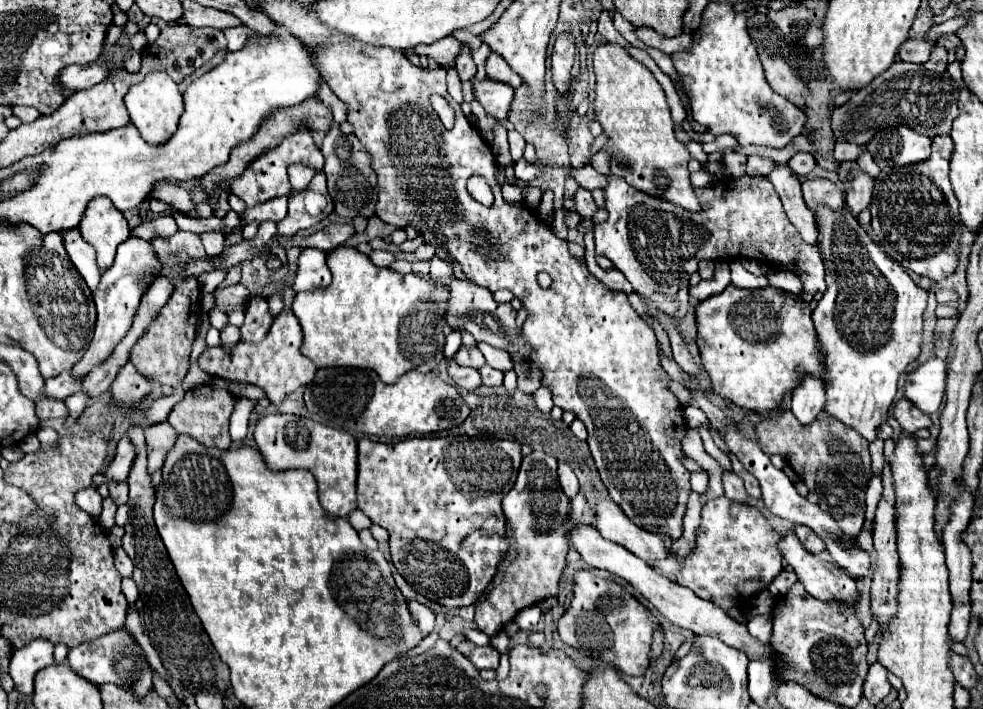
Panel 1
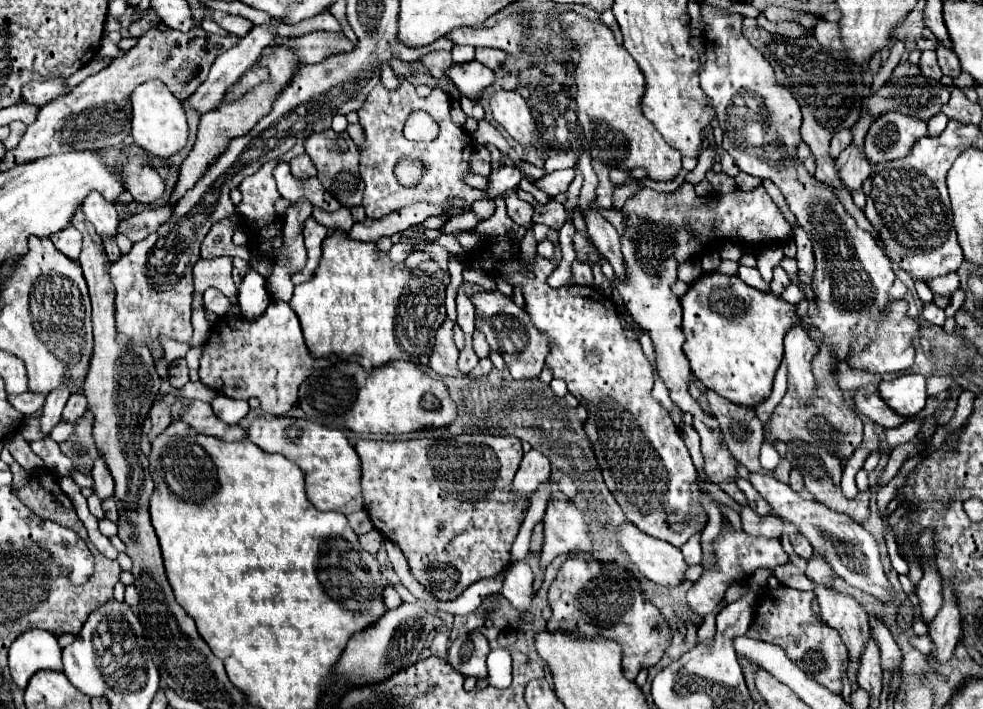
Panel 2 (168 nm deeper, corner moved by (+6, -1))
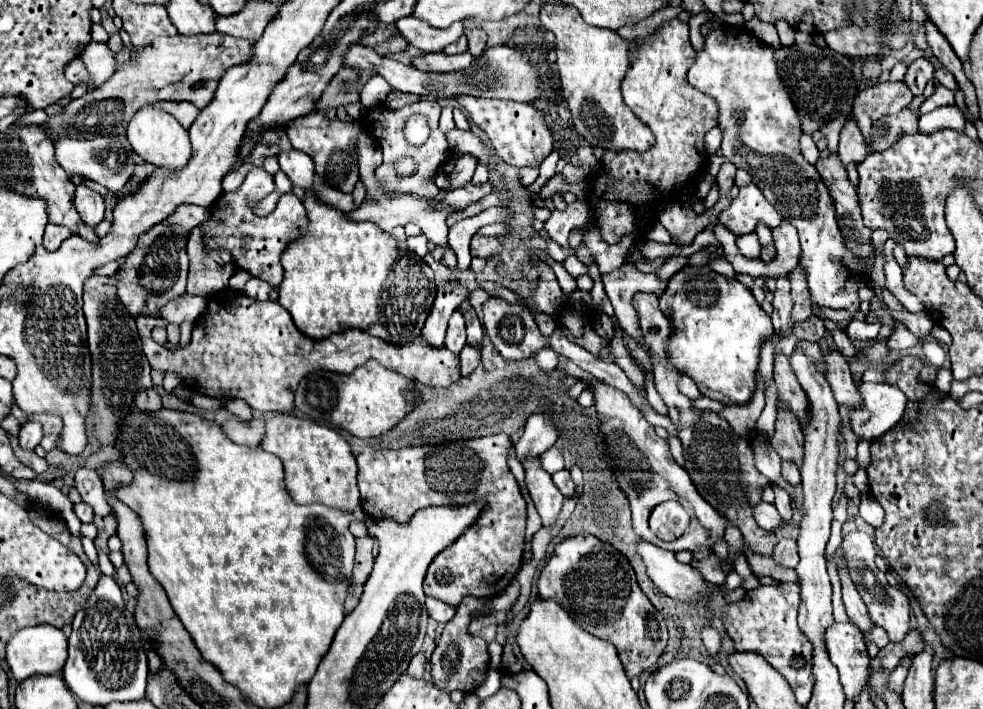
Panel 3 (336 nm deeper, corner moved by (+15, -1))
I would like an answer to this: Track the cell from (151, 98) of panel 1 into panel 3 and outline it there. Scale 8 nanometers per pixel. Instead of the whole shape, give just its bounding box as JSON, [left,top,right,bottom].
[127,105,191,171]

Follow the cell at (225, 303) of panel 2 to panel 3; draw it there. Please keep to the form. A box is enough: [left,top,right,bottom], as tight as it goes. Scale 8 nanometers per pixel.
[159,293,205,325]

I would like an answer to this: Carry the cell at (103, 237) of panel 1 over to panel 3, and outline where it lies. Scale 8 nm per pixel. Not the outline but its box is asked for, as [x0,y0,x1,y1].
[73,185,105,227]

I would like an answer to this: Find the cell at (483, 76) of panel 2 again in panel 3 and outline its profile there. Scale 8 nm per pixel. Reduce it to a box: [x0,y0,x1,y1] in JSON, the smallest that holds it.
[413,51,473,73]

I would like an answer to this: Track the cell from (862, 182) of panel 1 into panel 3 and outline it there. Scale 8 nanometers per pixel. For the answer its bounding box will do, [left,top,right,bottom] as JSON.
[839,117,871,165]

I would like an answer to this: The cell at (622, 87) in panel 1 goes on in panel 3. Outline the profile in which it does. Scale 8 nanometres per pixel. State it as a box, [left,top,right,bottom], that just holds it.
[541,3,655,151]

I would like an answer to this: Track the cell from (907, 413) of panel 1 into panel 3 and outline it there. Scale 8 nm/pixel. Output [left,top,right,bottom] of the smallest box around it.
[819,338,861,407]

